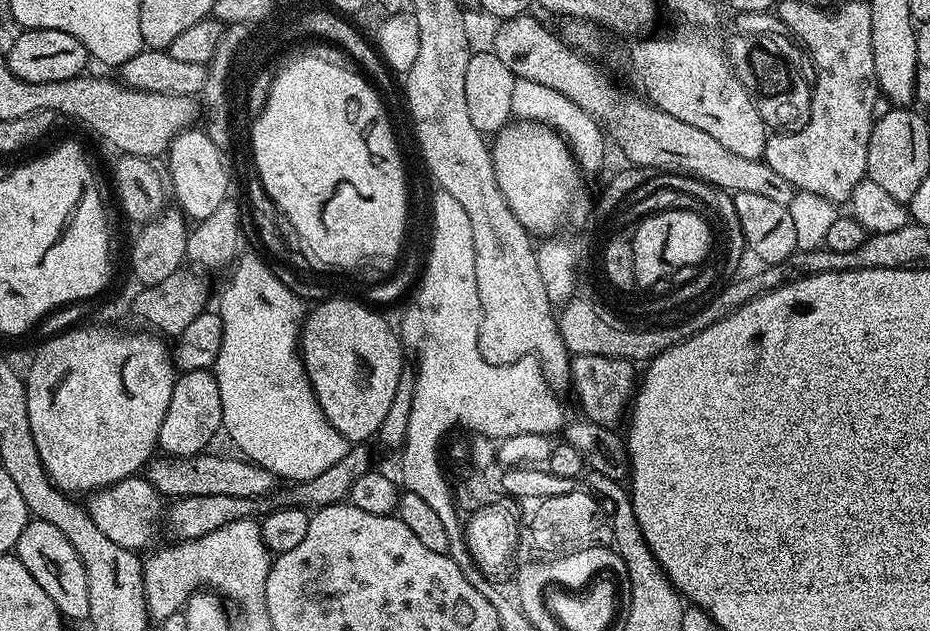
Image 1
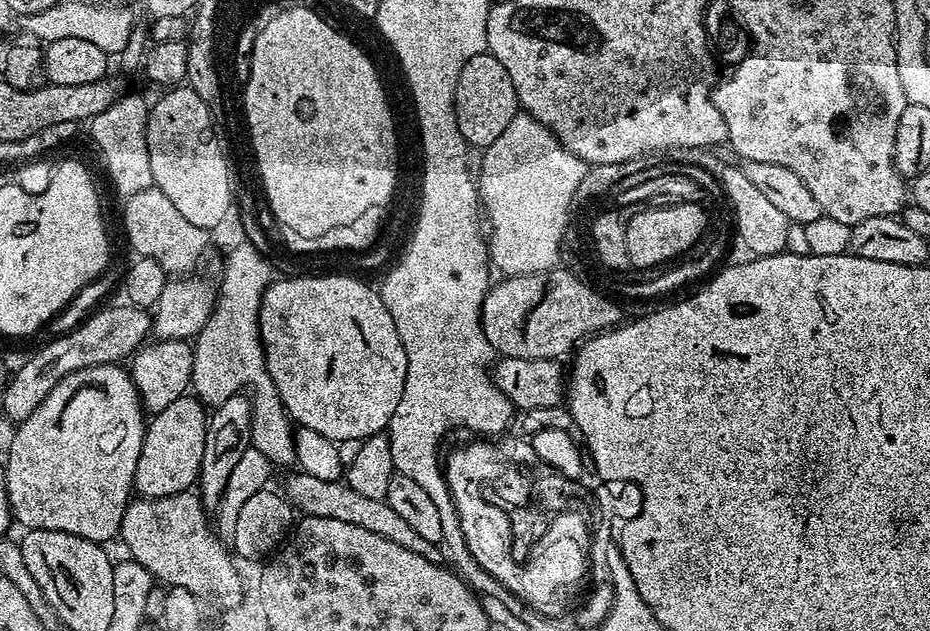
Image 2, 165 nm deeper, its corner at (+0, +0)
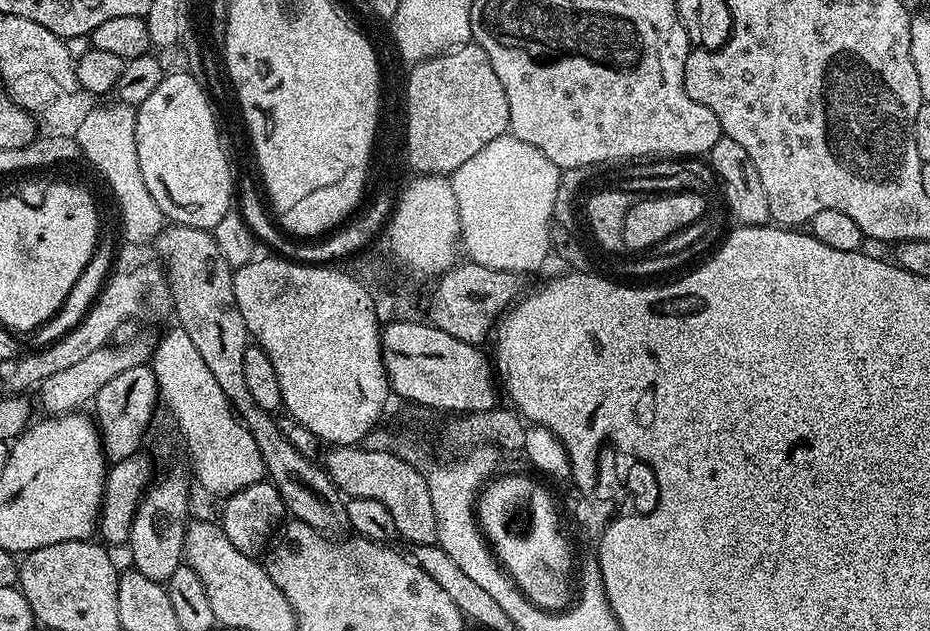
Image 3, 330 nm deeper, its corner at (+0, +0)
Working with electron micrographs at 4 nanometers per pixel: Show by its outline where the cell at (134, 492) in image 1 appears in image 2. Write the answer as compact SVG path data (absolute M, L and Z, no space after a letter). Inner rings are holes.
M195 491L157 500L133 499L124 509L119 539L128 547L127 555L140 563L153 581L168 588L190 590L190 594L199 596L201 601L213 600L220 610L242 602L246 583L236 569L237 561L227 547L223 548L220 536L210 523L209 513Z

